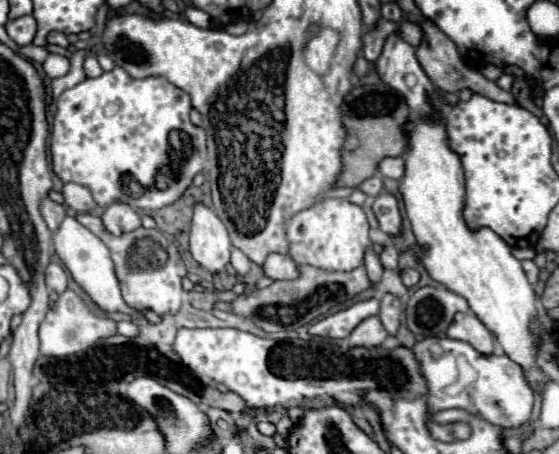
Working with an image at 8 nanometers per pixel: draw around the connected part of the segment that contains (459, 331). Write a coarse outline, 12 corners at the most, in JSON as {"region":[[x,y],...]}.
{"region":[[470,312],[456,314],[446,336],[494,352],[494,338]]}

